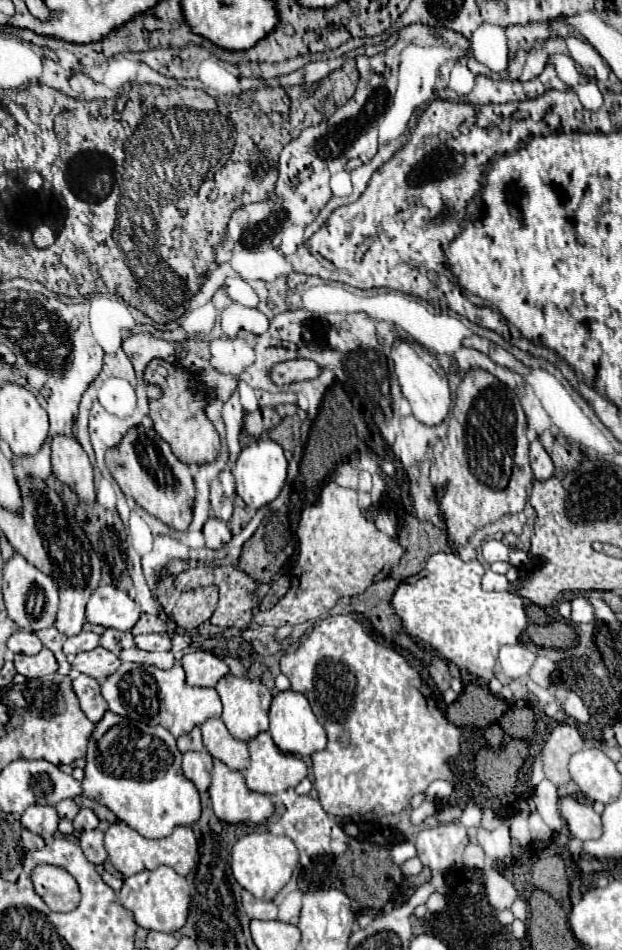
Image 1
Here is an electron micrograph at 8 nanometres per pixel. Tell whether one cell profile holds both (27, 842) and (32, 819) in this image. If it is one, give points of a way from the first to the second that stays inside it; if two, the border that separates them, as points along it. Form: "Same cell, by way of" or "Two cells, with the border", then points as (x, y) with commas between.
Two cells, with the border (23, 829), (28, 829), (30, 830), (30, 832), (39, 834), (46, 842)

